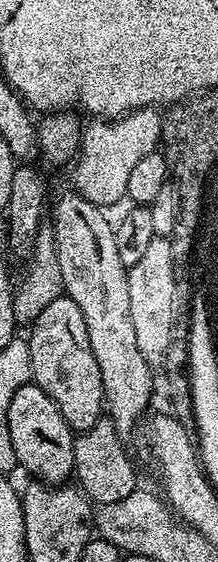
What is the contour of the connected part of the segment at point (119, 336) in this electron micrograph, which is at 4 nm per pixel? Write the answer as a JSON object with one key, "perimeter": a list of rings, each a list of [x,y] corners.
{"perimeter":[[[67,190],[56,200],[56,205],[51,205],[50,216],[52,212],[52,225],[50,231],[53,240],[56,242],[56,261],[58,262],[58,270],[62,270],[62,282],[64,283],[64,295],[68,296],[78,305],[78,310],[82,310],[82,318],[86,321],[86,334],[90,334],[90,350],[94,350],[94,358],[98,358],[98,370],[102,370],[102,386],[104,387],[104,402],[106,405],[107,415],[110,417],[114,427],[122,434],[135,433],[138,425],[145,419],[146,413],[149,411],[154,388],[152,388],[152,372],[153,369],[146,362],[146,358],[142,358],[142,350],[138,348],[138,338],[134,335],[134,321],[130,318],[130,286],[128,285],[128,269],[122,266],[122,262],[118,258],[118,246],[114,246],[114,238],[116,230],[113,221],[104,217],[105,209],[98,204],[92,204],[85,196],[80,195],[75,190]]]}

